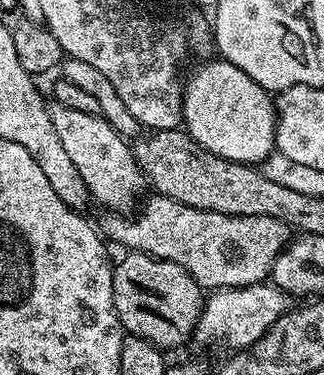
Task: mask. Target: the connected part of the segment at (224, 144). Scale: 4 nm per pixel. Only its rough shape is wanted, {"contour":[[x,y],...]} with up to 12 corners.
{"contour":[[214,57],[189,72],[182,123],[201,147],[258,165],[276,103]]}

